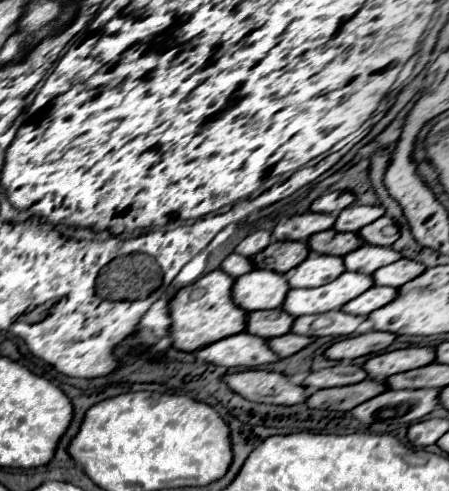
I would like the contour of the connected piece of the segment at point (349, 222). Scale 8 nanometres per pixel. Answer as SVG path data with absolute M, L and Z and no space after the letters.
M352 204L352 206L344 208L338 214L334 230L338 230L338 232L358 232L366 224L378 220L380 216L384 216L382 206L358 206L358 204Z

